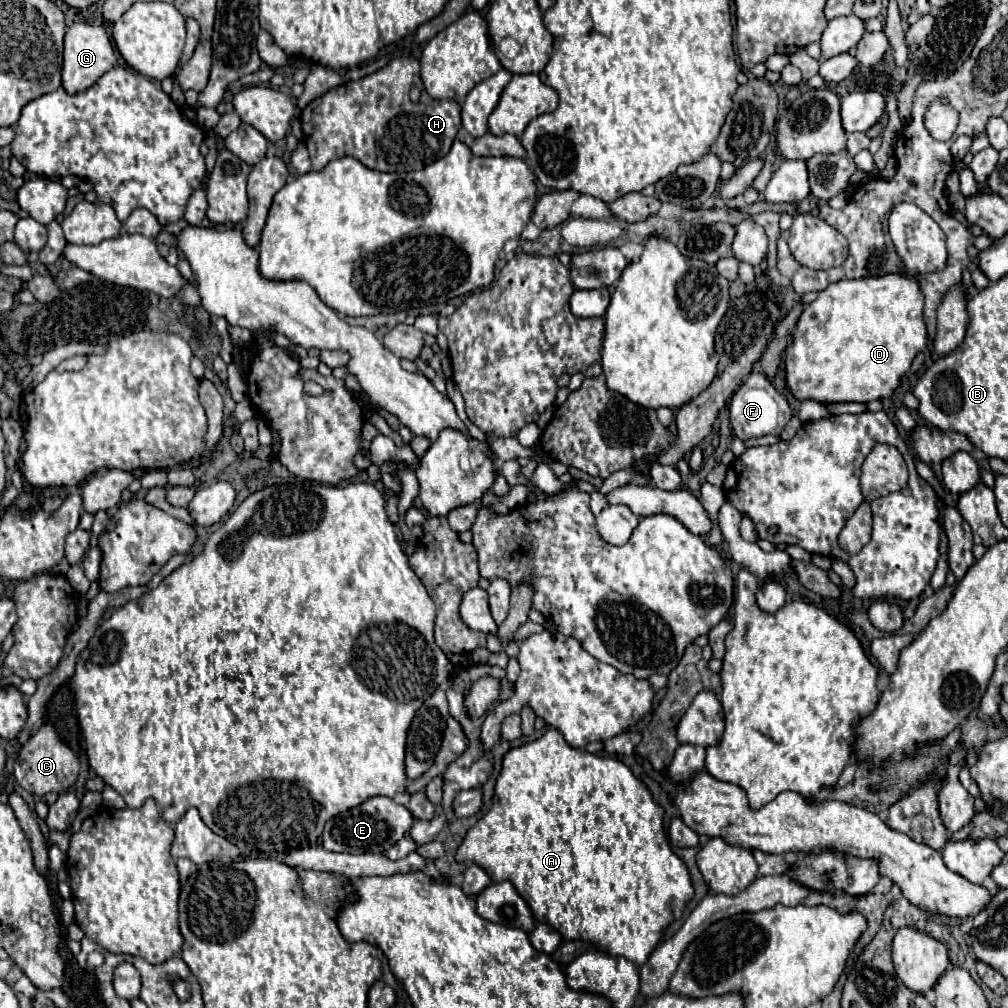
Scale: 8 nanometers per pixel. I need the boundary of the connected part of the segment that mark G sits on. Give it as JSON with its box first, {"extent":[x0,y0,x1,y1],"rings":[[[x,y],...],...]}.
{"extent":[63,22,117,94],"rings":[[[77,22],[71,28],[67,28],[67,32],[65,32],[65,62],[63,62],[63,88],[69,94],[77,94],[77,92],[91,88],[115,64],[117,64],[115,50],[111,46],[111,40],[109,40],[105,28],[83,24],[83,22]]]}

